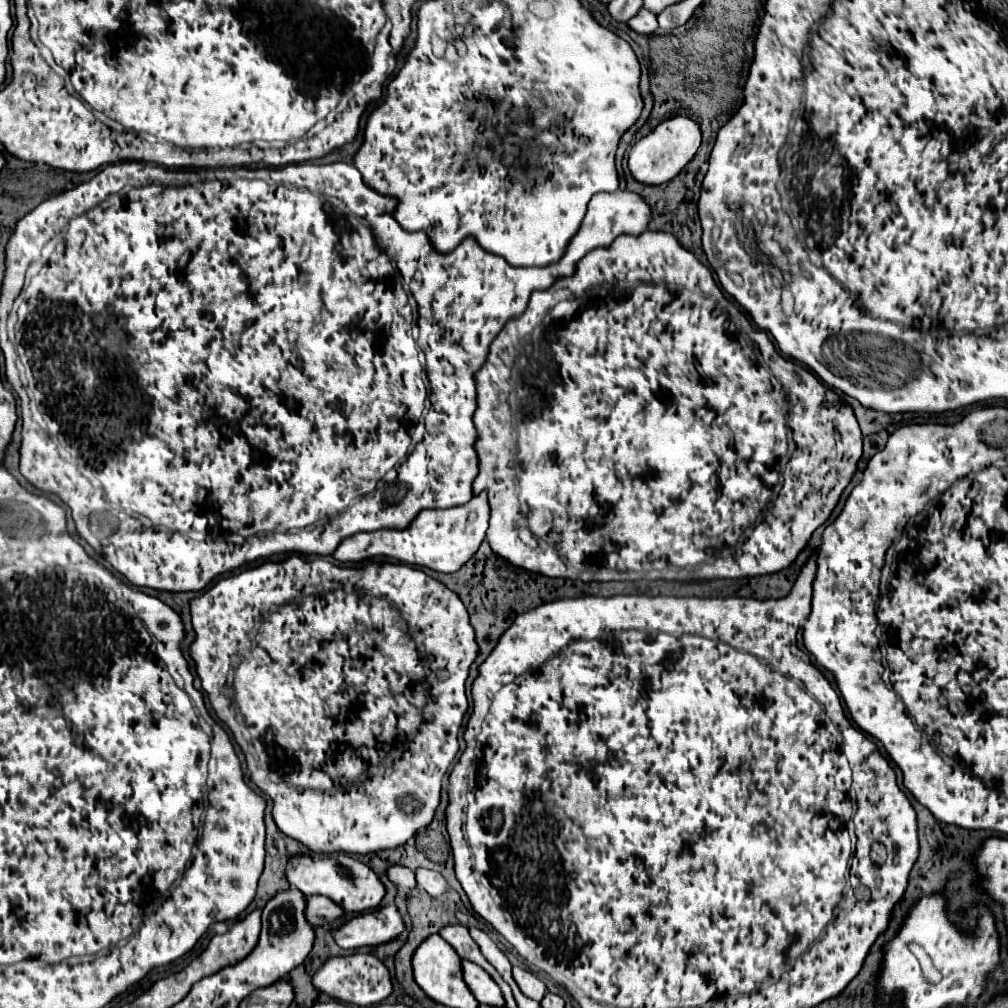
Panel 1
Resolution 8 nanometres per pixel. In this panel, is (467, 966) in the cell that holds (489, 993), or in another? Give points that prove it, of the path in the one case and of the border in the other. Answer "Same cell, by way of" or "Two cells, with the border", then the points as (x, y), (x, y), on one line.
Same cell, by way of (474, 982)

